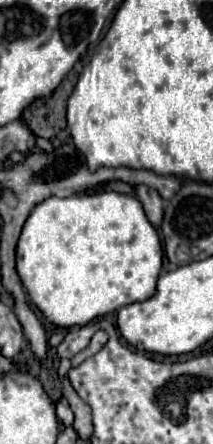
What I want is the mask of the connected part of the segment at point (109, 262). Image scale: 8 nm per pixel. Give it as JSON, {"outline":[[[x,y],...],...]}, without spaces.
{"outline":[[[114,191],[94,195],[72,195],[66,199],[50,197],[38,203],[26,219],[18,247],[16,247],[16,271],[26,283],[30,301],[40,313],[58,327],[86,325],[96,317],[116,311],[122,305],[146,301],[154,295],[156,279],[162,267],[162,245],[156,229],[146,221],[142,205],[132,195]]]}

